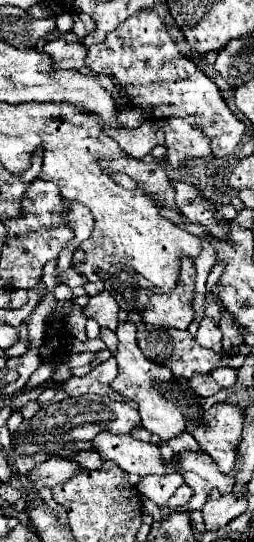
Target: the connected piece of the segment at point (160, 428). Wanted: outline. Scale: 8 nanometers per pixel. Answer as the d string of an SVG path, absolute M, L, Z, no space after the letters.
M122 321L116 329L118 335L118 377L112 381L112 389L124 395L130 401L138 403L138 413L142 419L142 427L152 435L158 435L162 441L178 437L186 431L188 421L204 419L204 409L200 407L200 395L194 393L188 379L174 377L164 365L158 365L144 357L136 343L136 325L130 321Z

